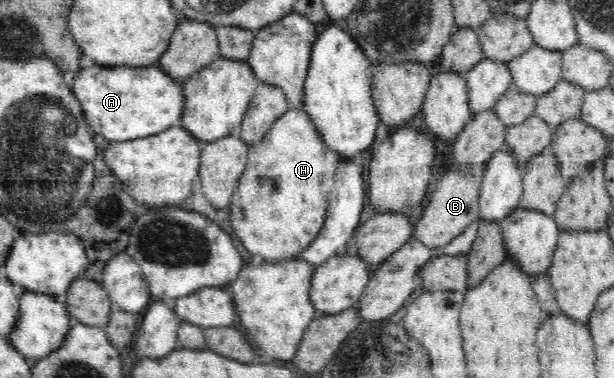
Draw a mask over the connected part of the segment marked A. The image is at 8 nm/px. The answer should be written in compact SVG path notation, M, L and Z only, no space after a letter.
M85 62L84 66L74 77L74 95L78 97L80 105L84 105L86 119L90 127L105 137L110 143L135 140L141 137L166 131L177 125L184 109L184 94L182 85L172 80L158 64L152 66L106 66L100 67L96 63Z

